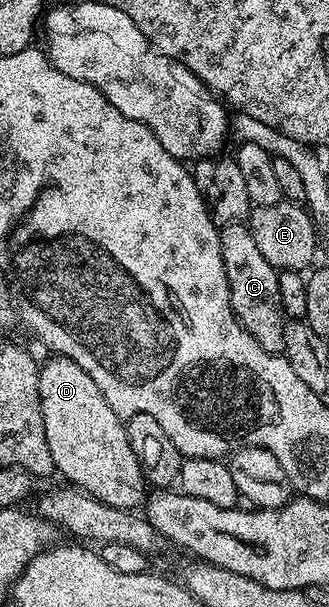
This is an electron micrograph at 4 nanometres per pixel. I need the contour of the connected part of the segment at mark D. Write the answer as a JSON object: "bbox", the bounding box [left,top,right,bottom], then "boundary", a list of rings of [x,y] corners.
{"bbox":[39,356,149,511],"boundary":[[[51,356],[48,357],[48,362],[45,361],[39,367],[39,395],[41,396],[41,416],[45,420],[45,440],[49,440],[49,452],[53,456],[53,464],[55,465],[56,471],[61,475],[64,474],[65,477],[68,478],[70,485],[72,487],[78,488],[83,491],[85,494],[91,495],[91,497],[97,499],[98,502],[104,502],[105,504],[109,504],[113,508],[121,508],[122,510],[130,510],[134,511],[136,508],[142,507],[145,502],[145,495],[148,493],[149,490],[149,483],[146,478],[143,476],[143,469],[141,468],[141,464],[137,460],[137,456],[133,452],[133,448],[129,444],[129,436],[127,435],[127,428],[124,422],[124,419],[119,418],[117,416],[117,412],[113,412],[113,408],[109,408],[109,400],[105,400],[105,396],[101,396],[101,388],[97,388],[97,384],[93,384],[93,376],[89,376],[89,372],[85,372],[85,368],[81,368],[81,364],[77,364],[71,358],[64,358],[62,356]]]}

